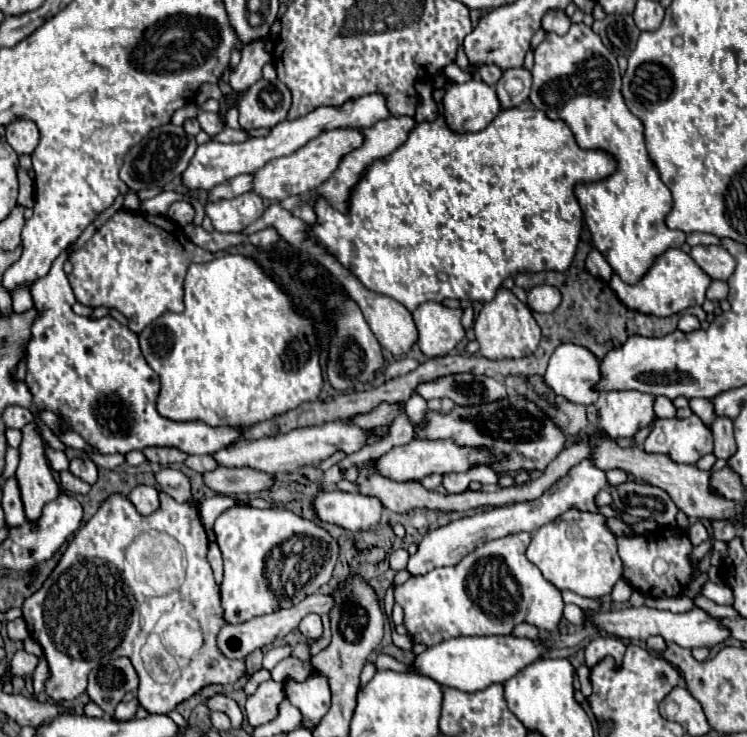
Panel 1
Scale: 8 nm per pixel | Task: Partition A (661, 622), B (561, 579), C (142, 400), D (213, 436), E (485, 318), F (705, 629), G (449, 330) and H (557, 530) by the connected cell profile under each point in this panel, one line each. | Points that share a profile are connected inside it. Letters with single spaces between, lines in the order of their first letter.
A F
B H
C D
E
G

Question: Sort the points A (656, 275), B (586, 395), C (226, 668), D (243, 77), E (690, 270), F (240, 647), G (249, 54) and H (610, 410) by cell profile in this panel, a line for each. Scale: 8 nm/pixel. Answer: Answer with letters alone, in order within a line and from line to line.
A E
B
C
D G
F
H

